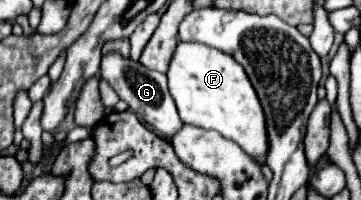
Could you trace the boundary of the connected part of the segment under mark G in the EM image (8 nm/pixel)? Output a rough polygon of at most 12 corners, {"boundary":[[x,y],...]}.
{"boundary":[[117,51],[101,79],[161,137],[181,127],[165,73]]}

